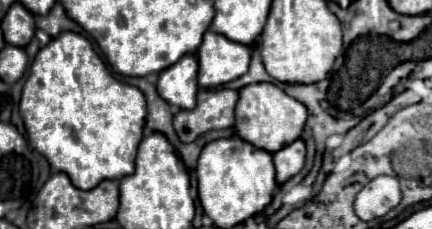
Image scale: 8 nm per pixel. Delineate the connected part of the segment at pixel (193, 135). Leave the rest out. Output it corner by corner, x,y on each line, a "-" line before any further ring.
227,87
199,89
197,107
191,111
179,111
173,119
175,133
183,143
195,141
199,135
211,129
227,129
235,121
235,105
239,93

